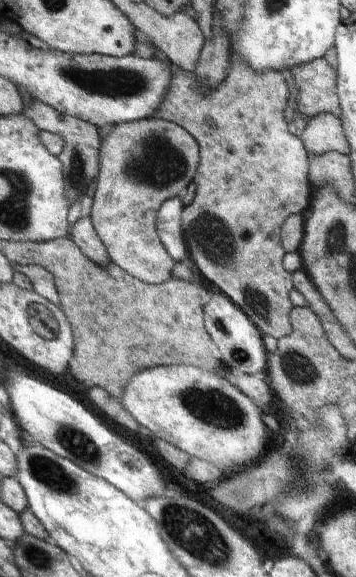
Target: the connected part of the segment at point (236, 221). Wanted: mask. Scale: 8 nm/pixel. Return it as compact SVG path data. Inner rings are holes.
M155 48L155 58L164 63L171 71L171 80L167 87L164 97L159 103L158 109L155 111L153 118L163 119L183 127L197 141L200 148L200 161L197 172L195 173L192 182L197 186L197 192L191 206L185 206L182 210L182 229L184 230L184 238L187 238L189 245L189 254L192 260L197 264L197 268L202 272L203 276L217 286L220 292L231 299L233 304L236 304L248 317L253 324L262 332L263 335L273 336L280 339L284 336L289 336L292 331L290 323L290 312L294 307L289 298L289 291L294 288L294 280L292 274L283 266L283 256L285 249L282 247L280 236L282 235L281 227L283 221L292 214L301 213L307 206L310 205L310 198L313 190L310 187L308 179L308 154L306 153L304 144L301 142L299 135L293 135L287 128L287 122L283 120L283 112L288 110L289 89L287 82L283 78L283 73L279 69L269 69L266 71L256 71L241 55L236 55L235 51L231 51L226 69L225 80L219 83L214 89L204 89L200 87L200 82L196 76L189 71L184 71L177 65L174 65L167 57Z

